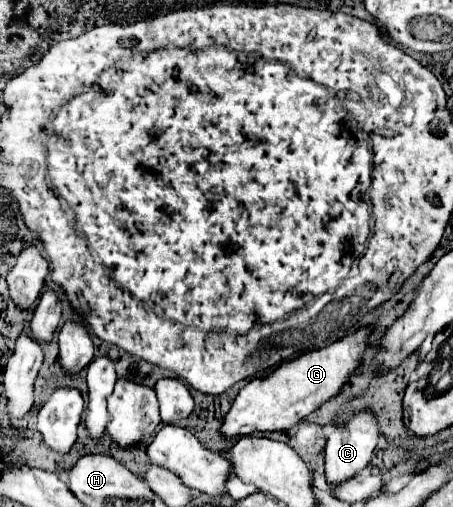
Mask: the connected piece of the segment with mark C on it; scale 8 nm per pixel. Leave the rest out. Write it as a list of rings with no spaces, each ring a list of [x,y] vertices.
[[[358,412],[346,426],[332,428],[328,440],[326,440],[326,482],[330,486],[338,486],[356,474],[360,474],[376,448],[378,442],[378,430],[376,430],[376,416],[372,412]]]

